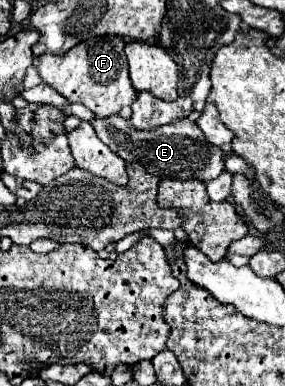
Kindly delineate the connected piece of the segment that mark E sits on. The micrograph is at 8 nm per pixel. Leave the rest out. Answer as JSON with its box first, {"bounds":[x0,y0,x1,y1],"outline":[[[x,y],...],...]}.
{"bounds":[91,116,225,180],"outline":[[[109,116],[109,118],[95,118],[91,122],[91,126],[95,128],[97,136],[117,154],[121,156],[125,162],[139,162],[149,174],[159,176],[159,178],[199,178],[199,180],[213,180],[217,178],[223,168],[225,168],[225,158],[221,154],[221,150],[217,150],[217,146],[209,146],[205,142],[205,134],[201,134],[199,126],[189,122],[185,118],[185,122],[173,122],[173,126],[161,126],[157,130],[137,130],[131,126],[129,120],[117,116]]]}

